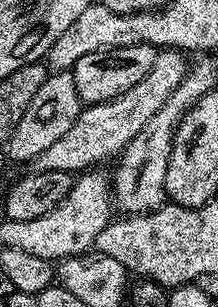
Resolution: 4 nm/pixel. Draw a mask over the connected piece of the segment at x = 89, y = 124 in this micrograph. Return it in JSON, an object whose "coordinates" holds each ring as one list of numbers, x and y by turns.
{"coordinates":[[176,48,158,51,155,66,151,66,151,71,139,83,131,86,131,90,102,104,82,107,71,130,67,130,67,134,63,134,59,142,55,142,49,149,43,150,43,154,37,156,36,171,59,170,70,174,80,174,86,170,96,169,104,160,111,159,112,161,120,157,121,151,129,145,131,138,135,138,135,134,139,134,139,130,143,130,143,126,147,126,147,122,155,118,156,112,163,107,163,102,167,102,167,98,175,94,175,86,183,82,187,63,185,64,181,56,184,55]]}

